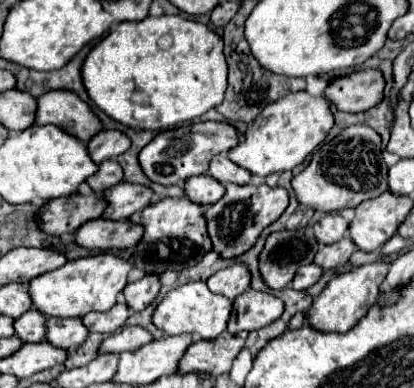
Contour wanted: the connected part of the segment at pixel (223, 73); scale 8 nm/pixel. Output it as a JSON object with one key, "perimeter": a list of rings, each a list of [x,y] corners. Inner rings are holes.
{"perimeter":[[[158,16],[158,18],[144,18],[142,22],[122,22],[122,24],[116,24],[114,28],[110,28],[110,32],[88,52],[88,56],[84,58],[82,62],[82,82],[84,82],[84,88],[90,96],[90,100],[104,112],[108,114],[112,120],[128,126],[128,128],[138,128],[138,130],[170,130],[182,122],[190,122],[198,116],[202,116],[204,112],[208,112],[210,108],[216,108],[218,104],[222,104],[224,100],[224,92],[226,92],[226,86],[228,86],[228,66],[226,66],[226,58],[222,56],[222,38],[218,34],[214,34],[208,26],[200,24],[200,22],[194,22],[194,20],[188,20],[184,16]]]}

